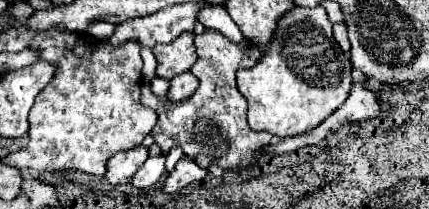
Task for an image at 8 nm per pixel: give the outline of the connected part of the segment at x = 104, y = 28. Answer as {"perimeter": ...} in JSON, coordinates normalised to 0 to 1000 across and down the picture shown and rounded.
{"perimeter":[[[231,100],[231,110],[217,110],[207,139],[203,139],[203,158],[212,158],[217,177],[259,177],[259,158],[268,148],[268,120],[259,120],[259,110],[240,110],[240,100]]]}

